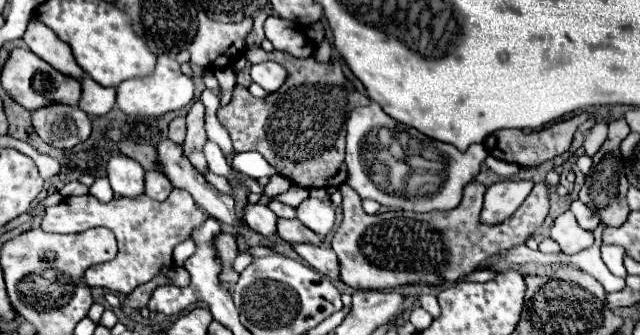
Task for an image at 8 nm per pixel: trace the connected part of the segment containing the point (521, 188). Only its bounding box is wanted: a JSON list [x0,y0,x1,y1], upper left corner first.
[480,181,532,225]

